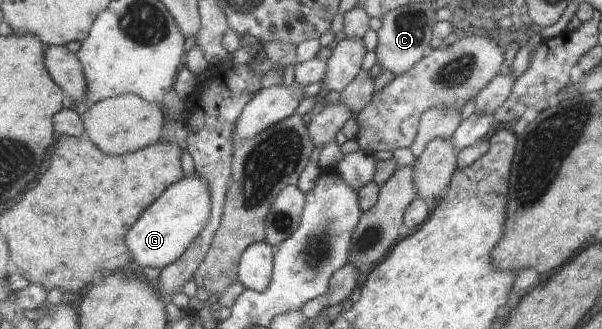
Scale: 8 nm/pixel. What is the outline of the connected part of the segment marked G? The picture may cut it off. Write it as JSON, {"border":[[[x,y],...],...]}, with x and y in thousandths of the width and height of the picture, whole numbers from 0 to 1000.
{"border":[[[322,520],[302,550],[282,562],[279,574],[246,632],[233,672],[213,708],[209,736],[223,769],[226,818],[259,812],[271,821],[296,793],[334,708],[341,705],[354,644],[354,590],[349,550]]]}

